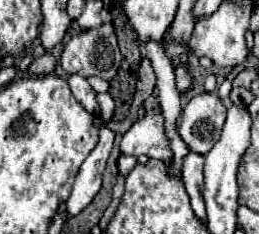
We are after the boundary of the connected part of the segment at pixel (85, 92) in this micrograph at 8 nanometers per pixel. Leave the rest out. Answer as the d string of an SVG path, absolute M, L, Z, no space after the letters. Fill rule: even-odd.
M70 75L68 77L68 85L70 85L74 97L84 105L86 111L90 111L92 115L100 115L100 105L96 101L96 91L90 87L86 77L82 77L82 75Z

